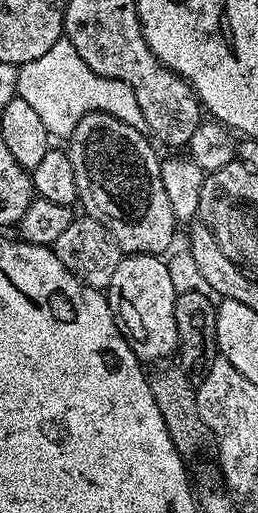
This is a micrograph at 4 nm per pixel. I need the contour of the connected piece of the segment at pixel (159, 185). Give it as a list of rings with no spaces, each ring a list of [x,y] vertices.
[[[107,113],[86,115],[68,141],[80,205],[89,216],[106,224],[126,255],[162,255],[174,241],[176,220],[161,178],[162,162],[153,147],[143,130],[128,127]]]

